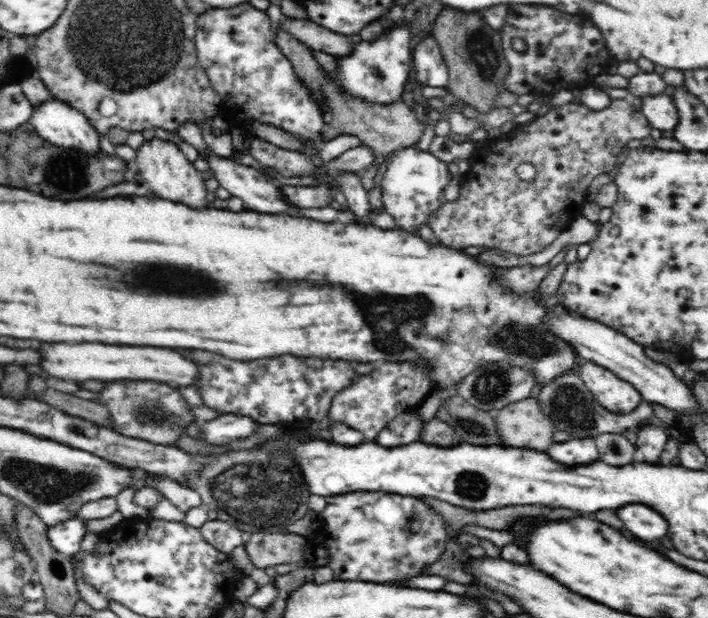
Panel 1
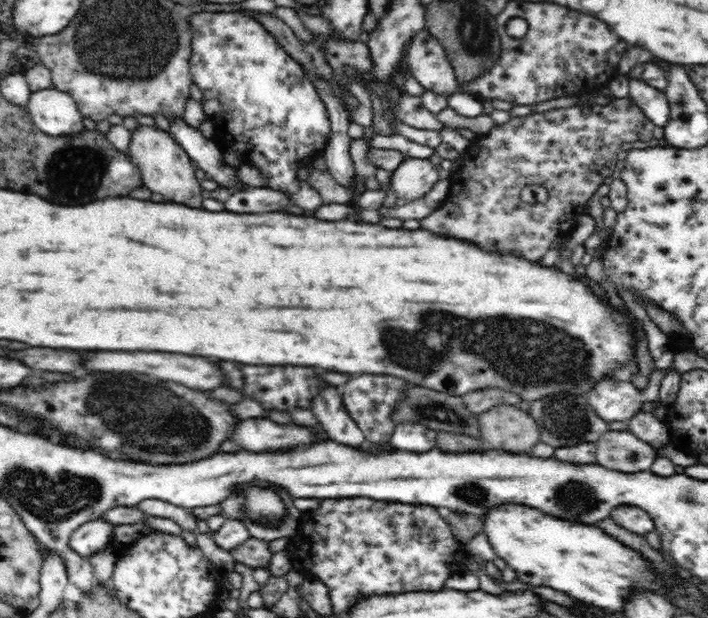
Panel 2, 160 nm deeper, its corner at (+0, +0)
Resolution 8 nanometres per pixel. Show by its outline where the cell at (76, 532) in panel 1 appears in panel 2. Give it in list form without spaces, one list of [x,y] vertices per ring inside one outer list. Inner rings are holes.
[[[104,519],[91,520],[70,534],[68,545],[81,557],[92,556],[108,547],[113,540],[114,525]]]

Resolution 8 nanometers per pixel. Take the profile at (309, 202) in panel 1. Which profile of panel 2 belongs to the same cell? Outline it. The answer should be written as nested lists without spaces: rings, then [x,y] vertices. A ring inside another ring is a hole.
[[[248,187],[233,191],[228,200],[223,202],[228,212],[248,212],[248,214],[280,211],[291,200],[285,192],[273,188]]]

